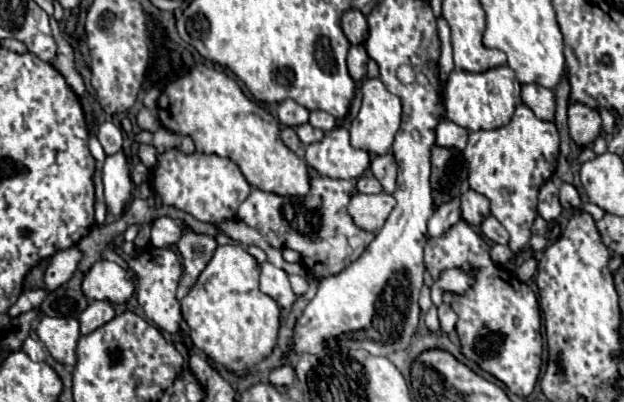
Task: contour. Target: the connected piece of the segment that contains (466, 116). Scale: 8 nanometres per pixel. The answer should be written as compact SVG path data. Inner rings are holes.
M508 65L488 69L484 73L470 73L470 71L452 71L446 83L444 107L446 119L454 121L456 125L468 131L480 129L496 129L510 121L514 107L520 101L520 95L514 95L514 71Z

